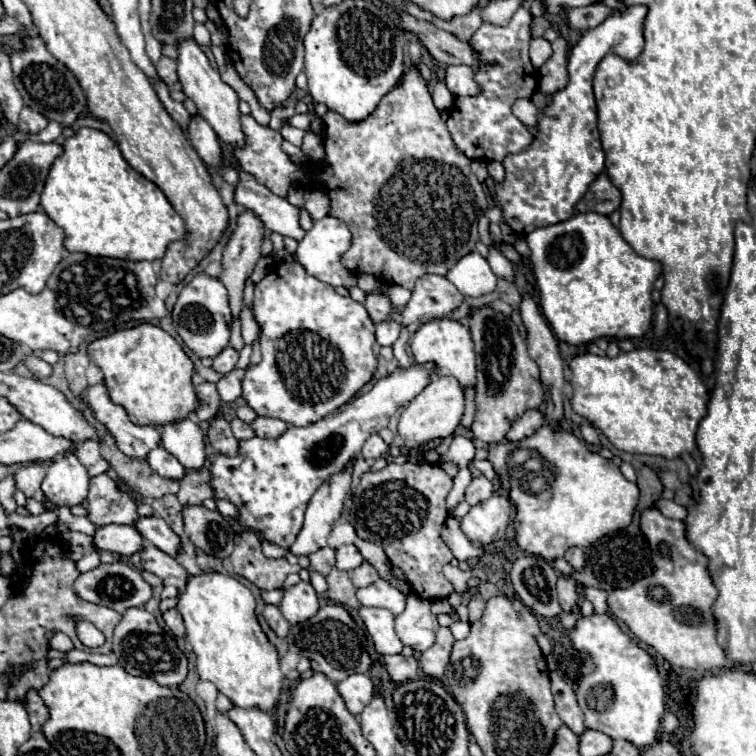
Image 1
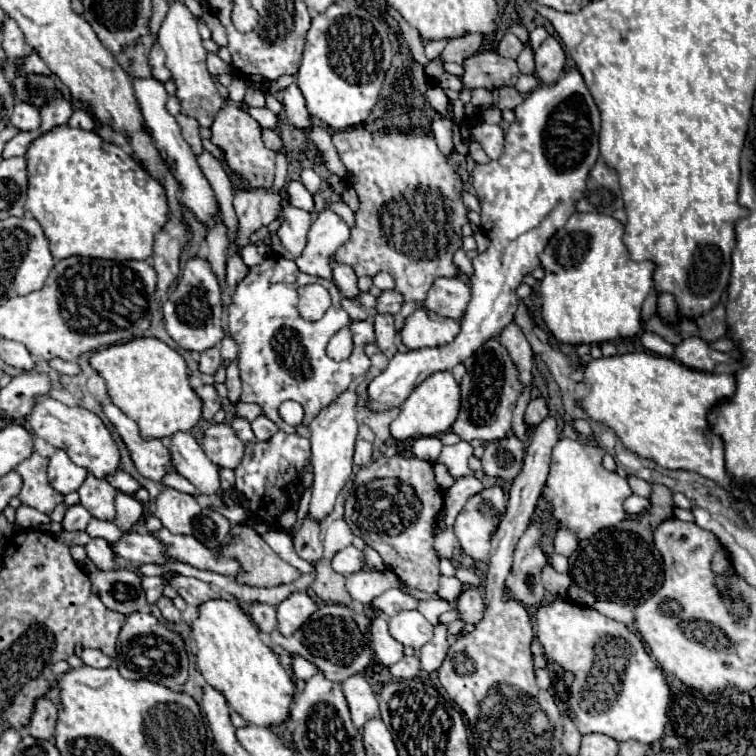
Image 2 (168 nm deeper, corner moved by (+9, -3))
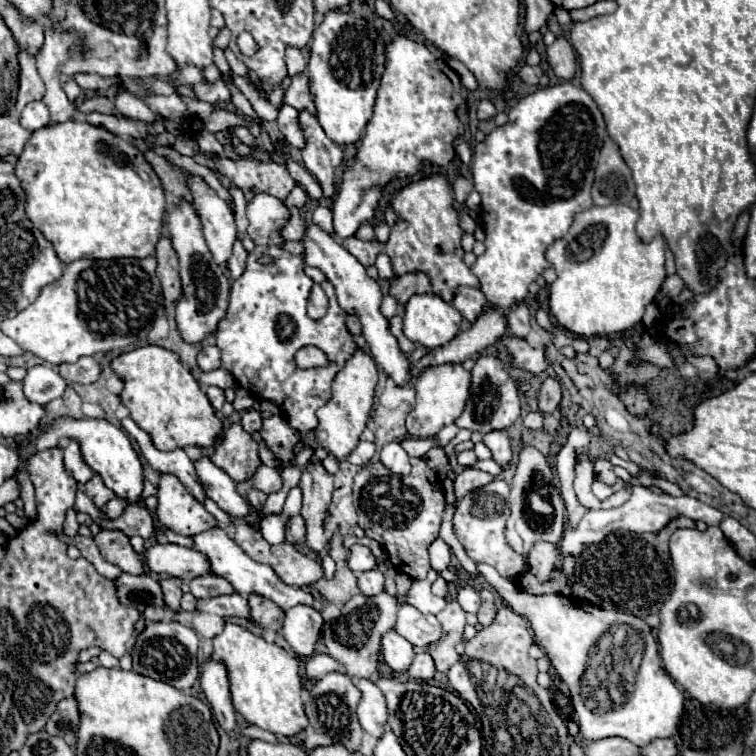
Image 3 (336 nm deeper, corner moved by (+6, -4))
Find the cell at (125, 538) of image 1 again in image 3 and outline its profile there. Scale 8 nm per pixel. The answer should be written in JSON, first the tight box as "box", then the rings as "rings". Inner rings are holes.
{"box":[144,544,214,582],"rings":[[[154,544],[144,552],[144,556],[152,572],[166,572],[168,576],[182,578],[186,582],[196,576],[214,574],[210,560],[194,548],[184,548],[178,544]]]}

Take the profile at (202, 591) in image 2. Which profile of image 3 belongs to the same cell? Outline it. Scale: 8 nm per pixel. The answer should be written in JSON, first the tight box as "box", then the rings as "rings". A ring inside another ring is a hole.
{"box":[198,594,250,620],"rings":[[[242,594],[198,600],[198,610],[208,612],[208,614],[216,614],[216,616],[234,616],[234,618],[248,618],[250,620],[248,598]]]}

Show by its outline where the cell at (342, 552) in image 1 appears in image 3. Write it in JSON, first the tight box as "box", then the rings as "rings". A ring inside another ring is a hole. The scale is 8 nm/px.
{"box":[348,544,378,572],"rings":[[[354,544],[350,548],[350,558],[348,558],[348,566],[354,570],[354,572],[364,572],[364,570],[372,570],[376,568],[378,560],[376,556],[370,552],[368,546],[360,546],[360,544]]]}

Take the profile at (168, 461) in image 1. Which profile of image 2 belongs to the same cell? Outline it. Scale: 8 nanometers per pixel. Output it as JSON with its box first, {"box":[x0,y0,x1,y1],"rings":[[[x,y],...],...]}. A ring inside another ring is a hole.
{"box":[161,469,197,495],"rings":[[[173,469],[173,471],[167,471],[167,473],[163,475],[161,483],[167,485],[167,487],[173,487],[173,489],[177,489],[177,491],[189,493],[189,495],[195,495],[195,493],[197,493],[197,489],[195,489],[195,487],[193,487],[185,477],[181,477],[175,469]]]}

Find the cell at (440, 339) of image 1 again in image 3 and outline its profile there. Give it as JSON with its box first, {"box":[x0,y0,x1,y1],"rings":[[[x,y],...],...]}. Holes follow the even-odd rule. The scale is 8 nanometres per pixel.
{"box":[404,294,460,348],"rings":[[[414,294],[404,312],[404,334],[426,348],[440,348],[460,332],[460,312],[434,294]]]}

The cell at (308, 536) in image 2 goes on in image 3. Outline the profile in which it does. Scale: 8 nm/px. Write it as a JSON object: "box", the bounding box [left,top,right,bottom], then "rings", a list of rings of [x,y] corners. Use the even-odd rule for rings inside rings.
{"box":[300,462,334,552],"rings":[[[312,462],[302,472],[300,488],[304,494],[302,516],[306,518],[306,528],[308,528],[306,544],[310,546],[310,550],[320,552],[328,544],[328,538],[324,536],[324,528],[322,528],[322,518],[326,516],[326,508],[332,500],[334,476],[324,470],[322,462]]]}

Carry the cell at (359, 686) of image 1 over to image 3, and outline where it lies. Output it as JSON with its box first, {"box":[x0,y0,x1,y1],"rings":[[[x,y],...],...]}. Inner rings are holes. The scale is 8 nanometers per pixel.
{"box":[358,678,388,738],"rings":[[[366,678],[358,682],[358,690],[362,692],[362,700],[358,704],[358,720],[370,736],[380,738],[382,732],[386,730],[386,720],[388,720],[386,698],[374,686],[374,682]]]}

